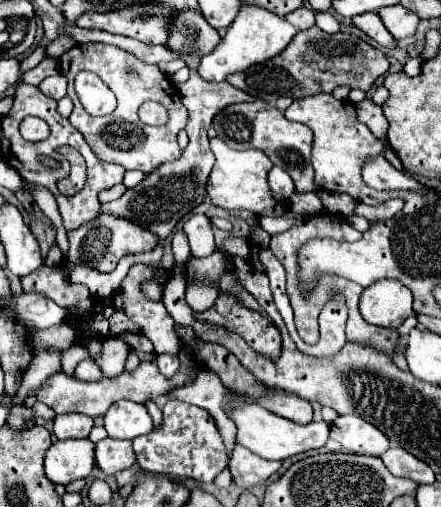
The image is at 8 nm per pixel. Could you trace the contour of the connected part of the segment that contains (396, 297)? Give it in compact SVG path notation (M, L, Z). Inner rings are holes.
M381 279L361 293L359 311L371 325L397 329L407 317L413 315L411 303L413 295L405 285L401 285L401 281Z

